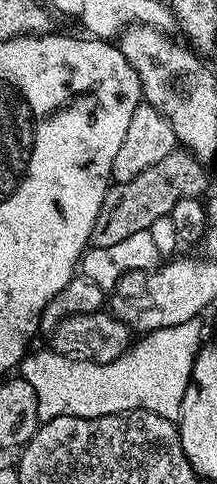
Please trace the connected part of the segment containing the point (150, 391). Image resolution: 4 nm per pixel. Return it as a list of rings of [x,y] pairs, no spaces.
[[[193,337],[179,338],[179,348],[161,348],[161,354],[155,354],[153,362],[143,362],[143,366],[114,366],[109,360],[109,368],[99,368],[99,360],[31,352],[21,363],[21,376],[33,384],[35,405],[44,419],[57,416],[100,418],[106,414],[122,414],[125,410],[148,410],[157,414],[161,406],[155,402],[171,402],[170,413],[177,416],[187,387],[193,382],[191,374],[200,345],[201,342],[193,342]]]

